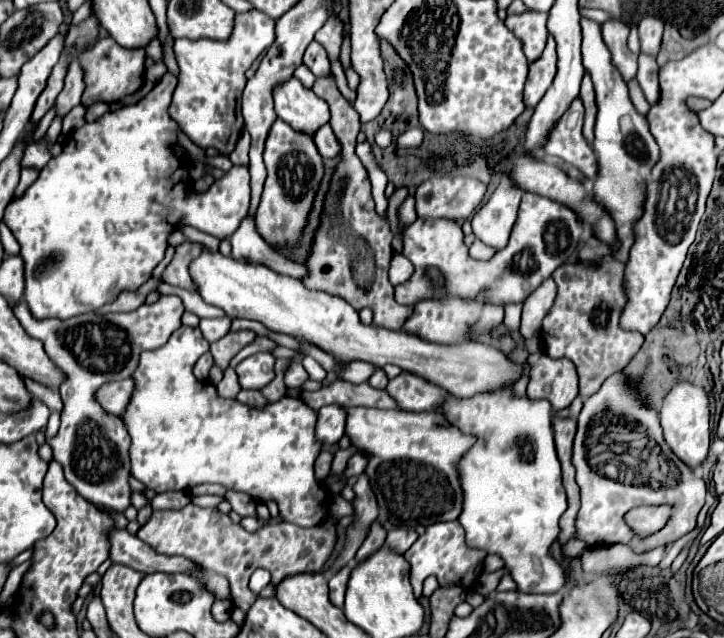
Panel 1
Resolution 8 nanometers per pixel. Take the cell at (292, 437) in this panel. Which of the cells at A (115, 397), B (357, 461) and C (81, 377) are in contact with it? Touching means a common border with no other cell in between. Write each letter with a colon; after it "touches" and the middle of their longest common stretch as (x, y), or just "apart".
A: touches (130, 396)
B: apart
C: touches (154, 349)

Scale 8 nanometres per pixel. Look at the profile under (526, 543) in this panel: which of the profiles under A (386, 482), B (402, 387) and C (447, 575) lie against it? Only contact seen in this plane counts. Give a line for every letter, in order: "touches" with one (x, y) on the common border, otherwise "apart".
A: touches (460, 457)
B: touches (442, 402)
C: touches (465, 539)

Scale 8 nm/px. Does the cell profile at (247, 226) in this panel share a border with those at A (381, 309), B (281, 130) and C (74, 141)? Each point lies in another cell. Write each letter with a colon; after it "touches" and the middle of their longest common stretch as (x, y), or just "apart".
A: touches (307, 271)
B: touches (264, 240)
C: touches (238, 227)

